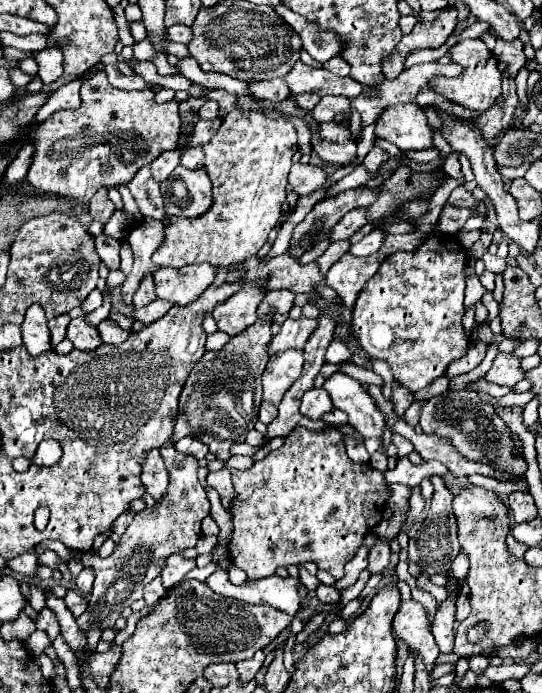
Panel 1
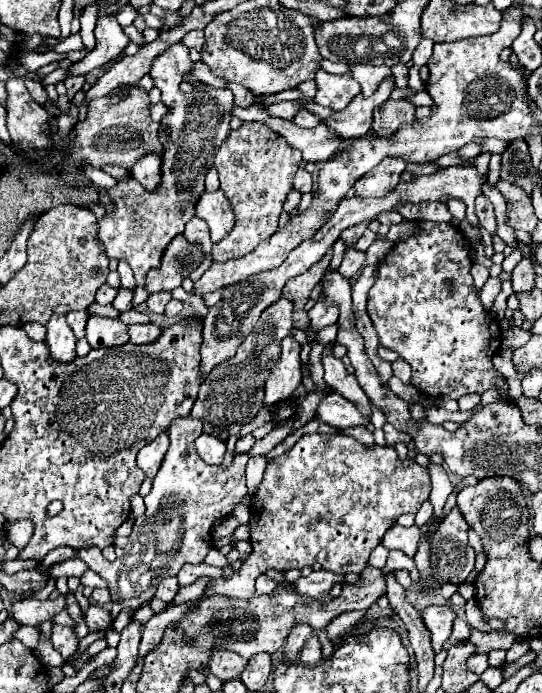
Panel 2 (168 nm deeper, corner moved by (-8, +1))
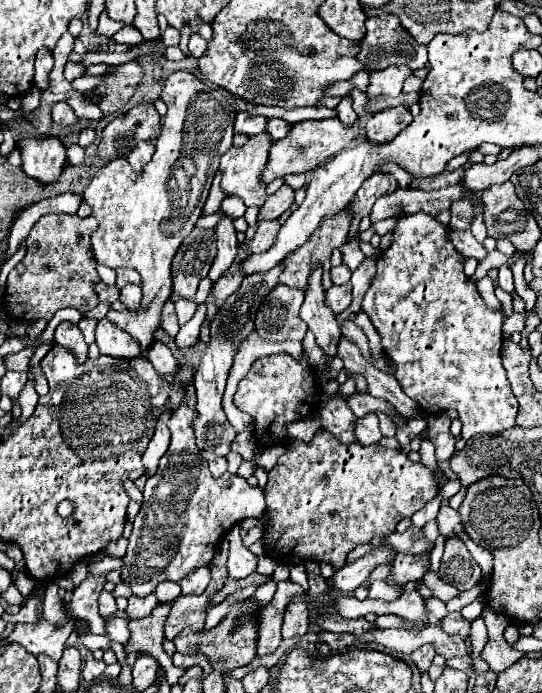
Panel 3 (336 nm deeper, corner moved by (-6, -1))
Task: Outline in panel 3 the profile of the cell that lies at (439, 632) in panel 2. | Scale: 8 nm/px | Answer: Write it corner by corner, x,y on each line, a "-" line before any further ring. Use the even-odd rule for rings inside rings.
452,612
442,620
442,628
448,634
458,634
462,640
470,638
470,622
462,618
460,612

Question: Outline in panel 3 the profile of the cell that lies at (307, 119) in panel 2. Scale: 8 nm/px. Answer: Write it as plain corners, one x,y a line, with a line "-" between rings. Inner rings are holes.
268,118
266,134
270,134
270,138
272,138
274,142
286,138
288,132
290,132
290,124
288,124
286,120
280,120
280,118

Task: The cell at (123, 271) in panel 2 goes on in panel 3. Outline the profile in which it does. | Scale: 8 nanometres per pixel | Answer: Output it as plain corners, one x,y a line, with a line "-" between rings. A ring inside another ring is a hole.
128,284
122,288
120,292
120,302
132,310
132,312
138,312
140,310
140,300
142,300
142,288
136,286
136,284

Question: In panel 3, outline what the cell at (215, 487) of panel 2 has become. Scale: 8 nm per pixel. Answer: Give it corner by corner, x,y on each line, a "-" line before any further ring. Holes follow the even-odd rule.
188,384
186,390
184,390
184,400
180,402
180,406
172,412
172,418
168,420
168,428
172,432
170,448
162,456
158,472
148,478
146,488
142,490
142,494
144,494
142,508
140,508
138,516
134,518
134,522
132,522
134,530
130,534
128,552
124,556
122,580
130,582
130,588
136,596
148,596
164,580
180,582
182,578
186,578
196,568
210,566
210,562
216,554
218,538
222,540
224,534
234,524
242,522
244,518
260,518
266,510
264,492
260,488
248,486
248,482
244,478
240,478
236,474
230,474
228,471
222,478
214,478
208,470
208,462
204,458
196,458
200,452
198,452
196,442
194,442
196,440
194,438
194,428
192,428
192,422
196,418
194,412
196,412
196,390
194,390
192,384

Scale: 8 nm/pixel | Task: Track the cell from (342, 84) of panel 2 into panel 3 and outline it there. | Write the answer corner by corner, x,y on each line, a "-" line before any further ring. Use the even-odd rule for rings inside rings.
342,98
342,102
336,106
336,110
338,110
338,118
340,118
340,122
346,124
346,126
352,126
352,124
358,120
358,114
354,112
354,108
352,108
352,100
350,100
350,98

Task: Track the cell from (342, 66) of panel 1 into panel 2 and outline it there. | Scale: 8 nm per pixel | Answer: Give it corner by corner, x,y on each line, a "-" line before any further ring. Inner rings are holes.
352,64
350,66
350,76
354,80
358,80
358,84
362,86
362,94
370,96
378,84
382,82
382,78
390,76
390,68
388,66
372,66
372,64

